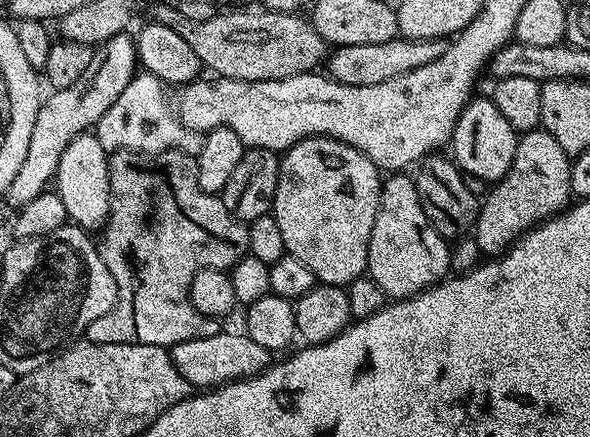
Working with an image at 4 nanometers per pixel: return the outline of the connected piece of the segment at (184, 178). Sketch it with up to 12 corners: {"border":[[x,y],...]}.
{"border":[[178,149],[109,154],[97,238],[116,303],[101,345],[223,332],[192,275],[230,270],[248,228]]}

